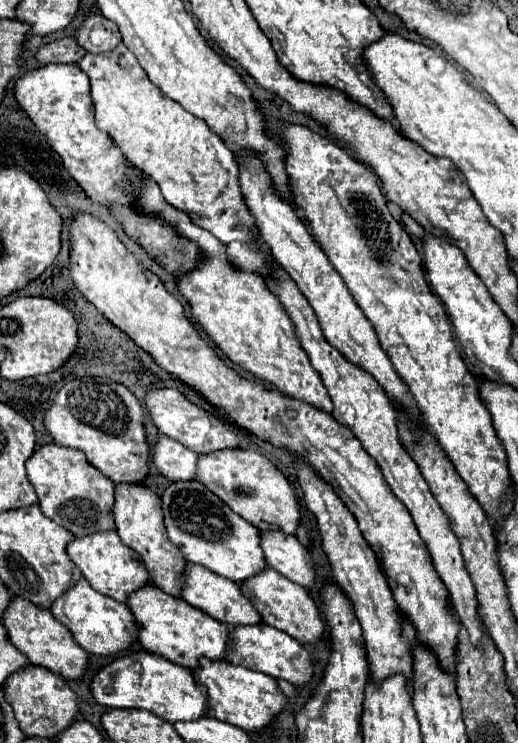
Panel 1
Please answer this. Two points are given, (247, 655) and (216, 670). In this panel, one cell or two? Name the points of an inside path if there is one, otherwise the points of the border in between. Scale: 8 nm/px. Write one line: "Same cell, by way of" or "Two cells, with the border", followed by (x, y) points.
Two cells, with the border (224, 660), (231, 662), (233, 665), (243, 665), (243, 667), (247, 666), (247, 669), (252, 669), (253, 671), (266, 673), (267, 675), (276, 678)

